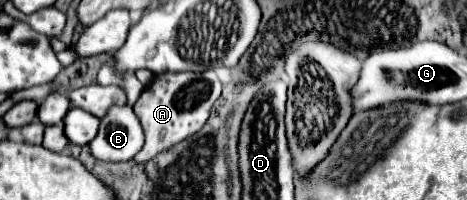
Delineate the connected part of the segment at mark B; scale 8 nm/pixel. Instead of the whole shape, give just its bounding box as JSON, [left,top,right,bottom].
[90,105,144,161]

